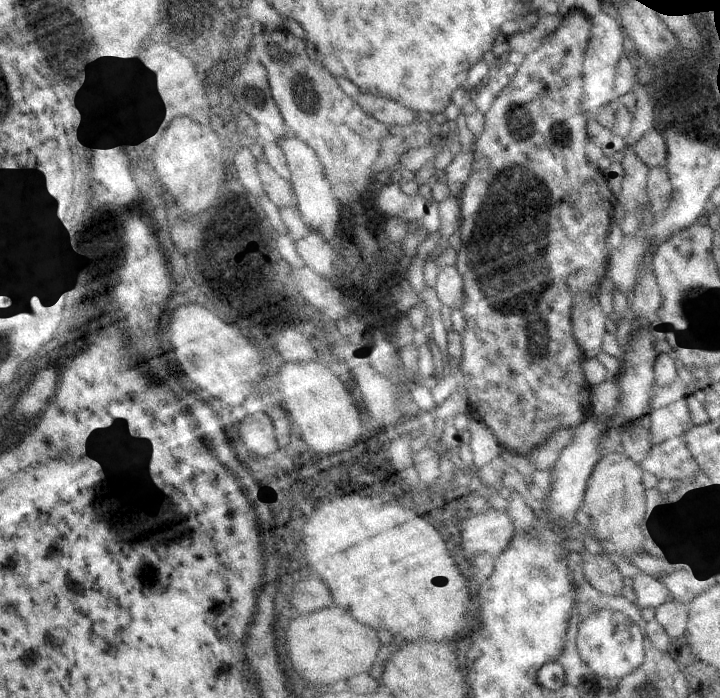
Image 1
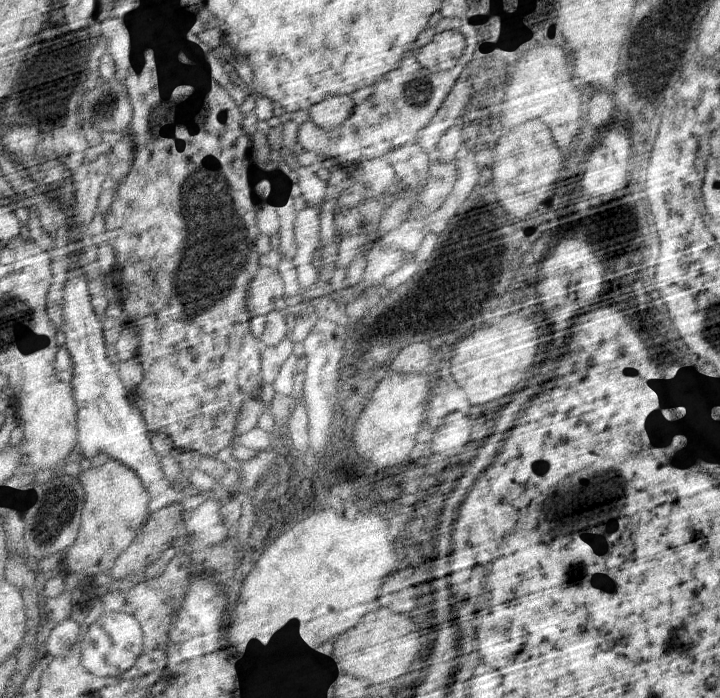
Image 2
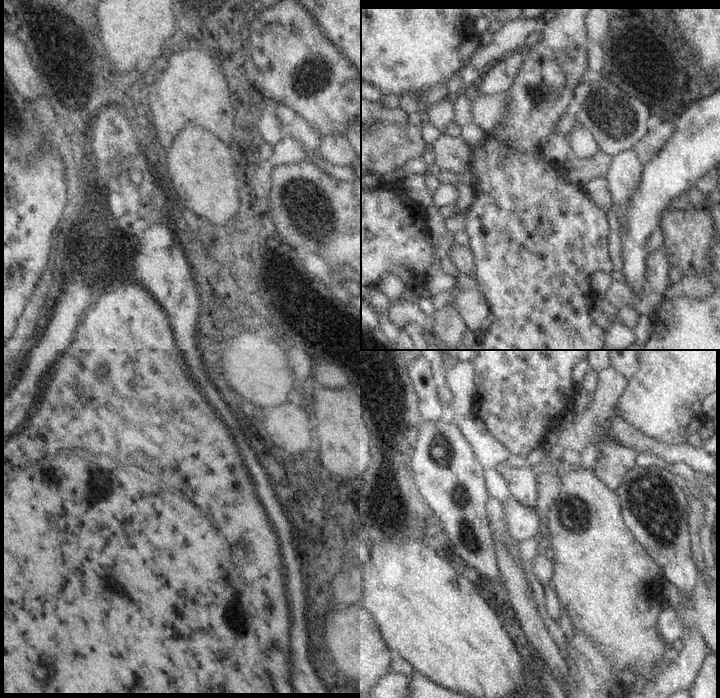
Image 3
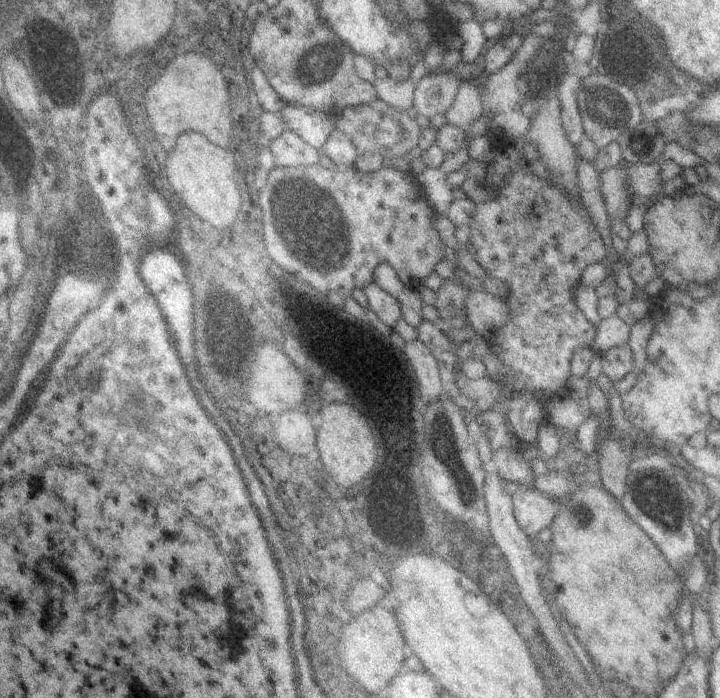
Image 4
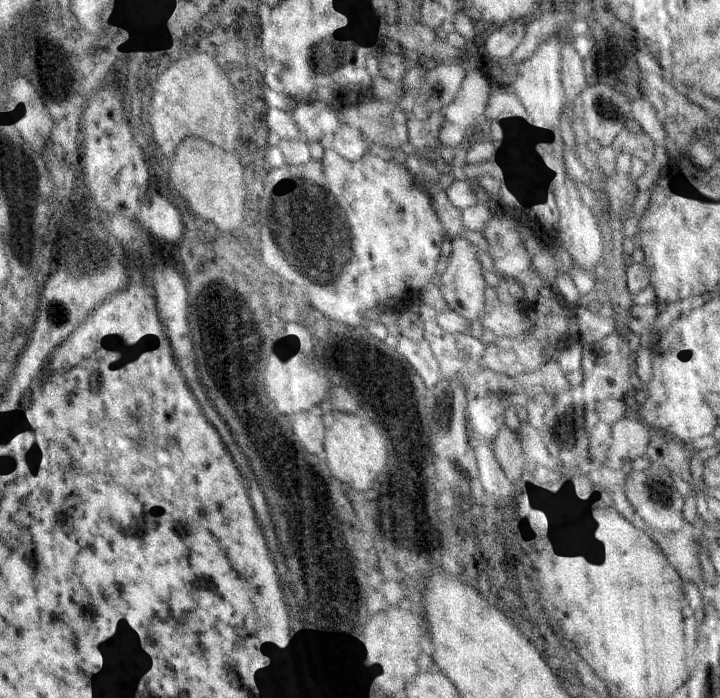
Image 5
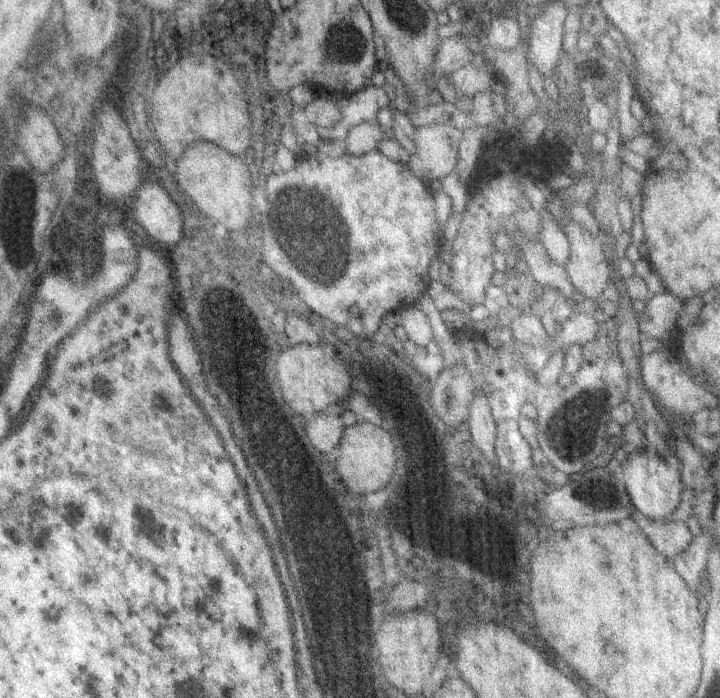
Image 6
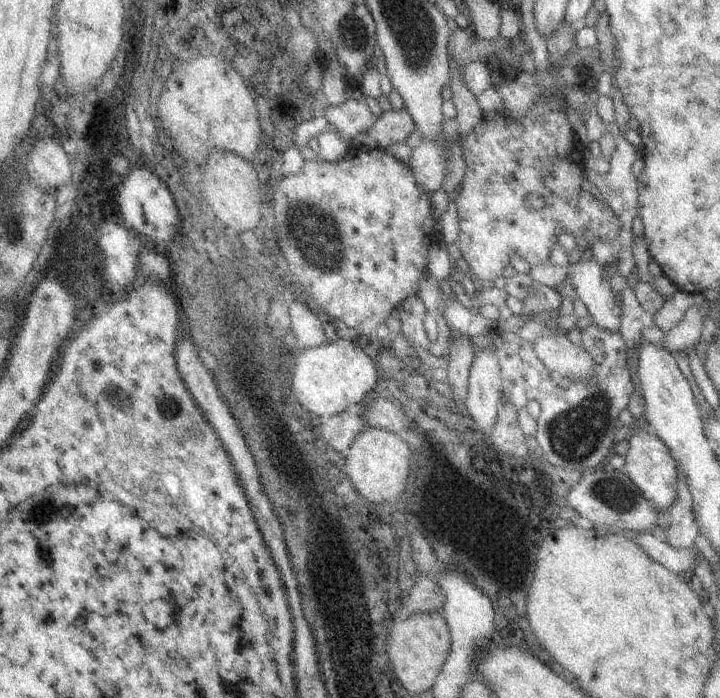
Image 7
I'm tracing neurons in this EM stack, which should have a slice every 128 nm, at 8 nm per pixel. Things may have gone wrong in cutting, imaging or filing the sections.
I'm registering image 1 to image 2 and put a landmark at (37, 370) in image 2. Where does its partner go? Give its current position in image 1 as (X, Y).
(682, 370)

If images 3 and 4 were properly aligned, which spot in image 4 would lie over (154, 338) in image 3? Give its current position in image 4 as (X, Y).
(151, 338)

